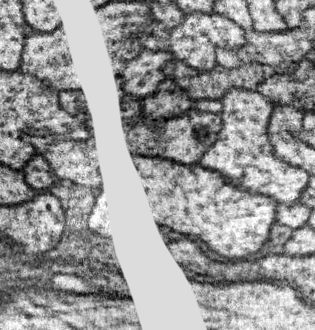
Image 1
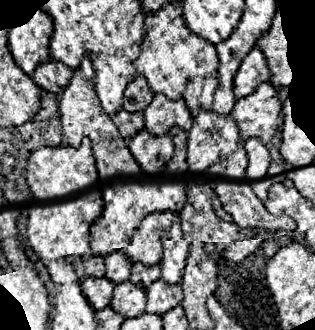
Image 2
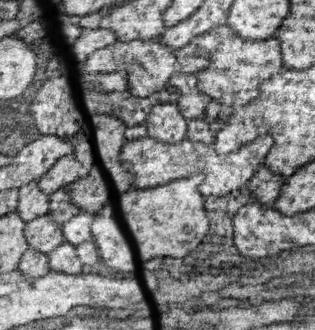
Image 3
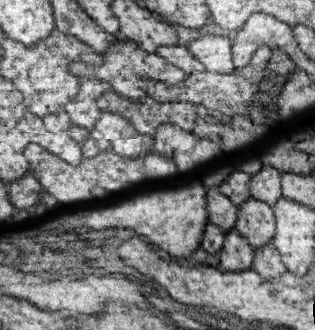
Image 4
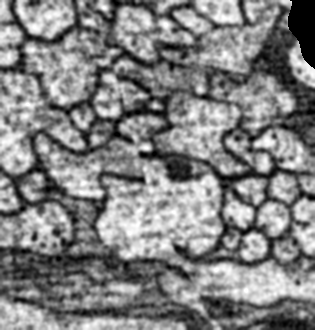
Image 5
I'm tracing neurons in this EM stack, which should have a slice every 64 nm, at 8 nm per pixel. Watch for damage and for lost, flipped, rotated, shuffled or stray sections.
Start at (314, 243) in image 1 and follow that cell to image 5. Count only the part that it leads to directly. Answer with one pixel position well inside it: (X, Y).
(255, 247)

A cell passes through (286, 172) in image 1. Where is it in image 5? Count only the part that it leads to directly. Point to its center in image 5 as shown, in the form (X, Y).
(197, 125)

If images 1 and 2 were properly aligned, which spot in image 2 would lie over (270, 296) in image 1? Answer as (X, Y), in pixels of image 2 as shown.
(36, 292)

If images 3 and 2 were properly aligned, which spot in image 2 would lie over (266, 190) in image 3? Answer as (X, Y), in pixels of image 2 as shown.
(48, 71)

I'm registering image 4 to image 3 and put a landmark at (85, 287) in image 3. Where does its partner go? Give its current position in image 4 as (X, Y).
(218, 287)

